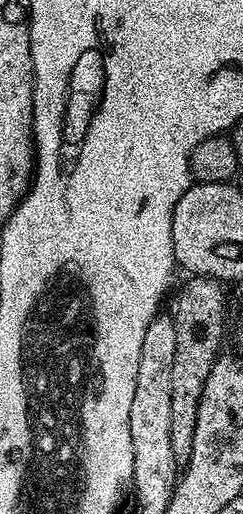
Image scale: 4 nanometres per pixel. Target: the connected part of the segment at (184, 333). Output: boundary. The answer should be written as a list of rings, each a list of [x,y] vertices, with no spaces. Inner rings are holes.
[[[191,276],[174,297],[174,326],[176,327],[176,355],[172,355],[170,386],[172,387],[172,455],[175,462],[184,463],[192,455],[192,435],[196,427],[196,411],[200,395],[208,379],[210,364],[219,356],[222,343],[222,324],[226,313],[222,310],[222,289],[213,277]]]

